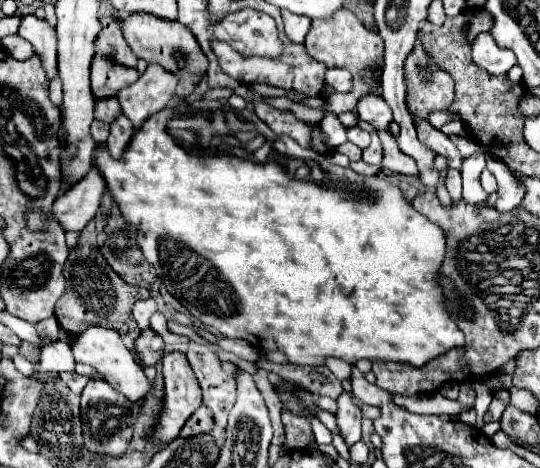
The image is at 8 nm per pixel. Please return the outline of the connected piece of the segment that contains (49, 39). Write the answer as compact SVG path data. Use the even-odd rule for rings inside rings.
M23 16L19 36L31 42L35 56L41 58L47 80L51 82L57 74L57 36L55 30L47 24L47 20L39 20L35 16Z

